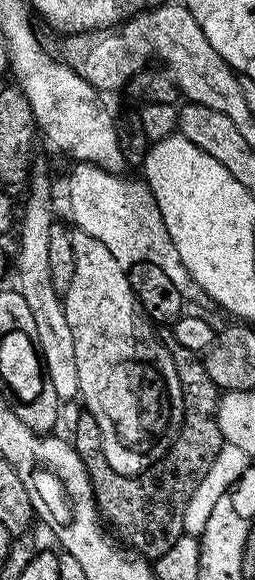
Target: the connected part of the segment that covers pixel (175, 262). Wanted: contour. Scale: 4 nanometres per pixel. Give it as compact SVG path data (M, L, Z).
M76 162L73 167L67 181L67 201L74 221L72 224L78 230L102 241L115 257L115 261L127 269L141 263L158 265L174 283L186 304L201 307L209 305L209 295L183 265L149 187L142 180L125 179L126 176L103 170L93 163Z

